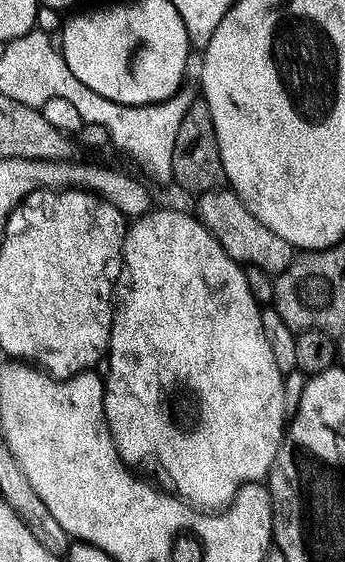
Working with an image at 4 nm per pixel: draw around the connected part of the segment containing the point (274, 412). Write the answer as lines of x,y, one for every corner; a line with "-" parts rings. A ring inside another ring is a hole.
157,208
131,219
126,230
122,247
122,272
118,275
116,285
110,351
108,363
105,365
106,372
104,371
106,385
104,414
116,450
127,468
131,470
147,468
150,472
158,471
171,484
169,487
187,504
199,510
221,510
234,499
234,495
245,484
256,484
269,477
270,468
274,465
278,448
282,445
282,438
288,427
284,374
280,366
276,366
276,357
272,354
272,346
268,346
268,338
264,338
262,308
248,290
248,278
243,265
236,263
226,253
224,246
216,242
214,235
199,222
197,216
189,211
186,213
177,212
174,208

